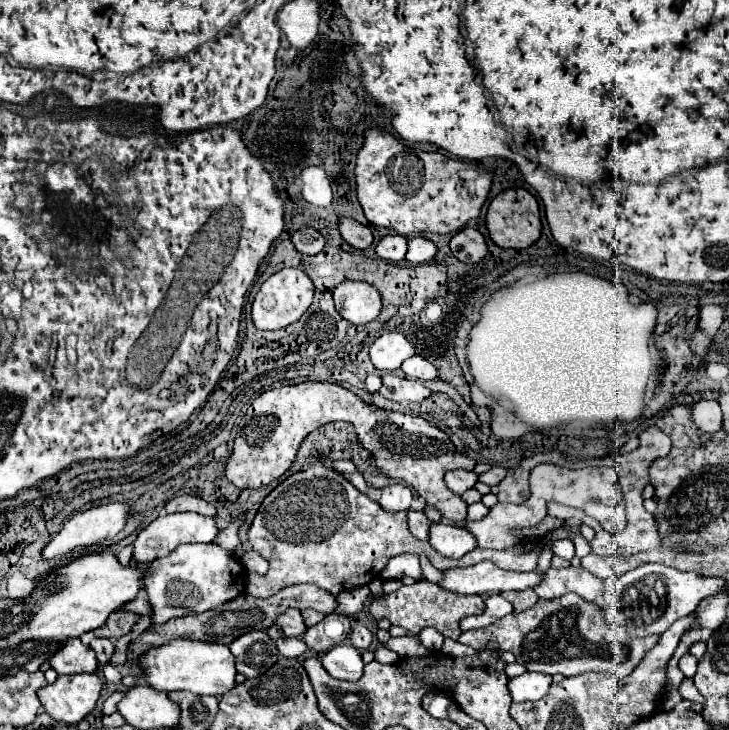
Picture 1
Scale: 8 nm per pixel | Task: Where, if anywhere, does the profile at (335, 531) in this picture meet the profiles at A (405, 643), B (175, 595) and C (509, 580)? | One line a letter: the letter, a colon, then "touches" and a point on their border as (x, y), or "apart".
A: apart
B: touches (243, 581)
C: touches (491, 562)

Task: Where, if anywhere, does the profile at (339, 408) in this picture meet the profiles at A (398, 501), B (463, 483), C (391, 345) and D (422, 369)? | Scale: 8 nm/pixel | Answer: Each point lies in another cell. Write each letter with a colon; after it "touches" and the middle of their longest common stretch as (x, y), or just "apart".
A: touches (408, 485)
B: touches (452, 470)
C: apart
D: apart

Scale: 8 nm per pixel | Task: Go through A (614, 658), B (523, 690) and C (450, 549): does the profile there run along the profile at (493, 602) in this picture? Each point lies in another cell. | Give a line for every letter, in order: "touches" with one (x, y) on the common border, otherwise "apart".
A: touches (487, 625)
B: apart
C: apart

